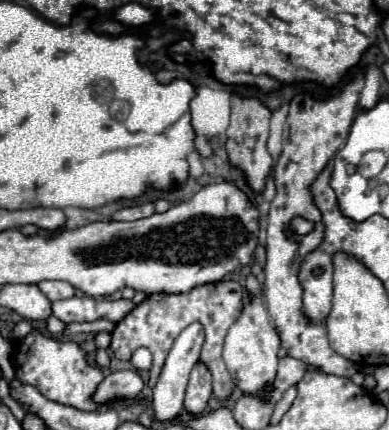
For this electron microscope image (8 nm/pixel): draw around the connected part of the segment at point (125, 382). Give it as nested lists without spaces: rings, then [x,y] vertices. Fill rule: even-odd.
[[[133,369],[115,371],[115,373],[109,373],[105,377],[101,387],[97,387],[93,399],[97,399],[99,403],[119,399],[119,397],[133,399],[133,397],[137,397],[141,393],[143,387],[145,387],[145,381],[137,371],[133,371]]]

